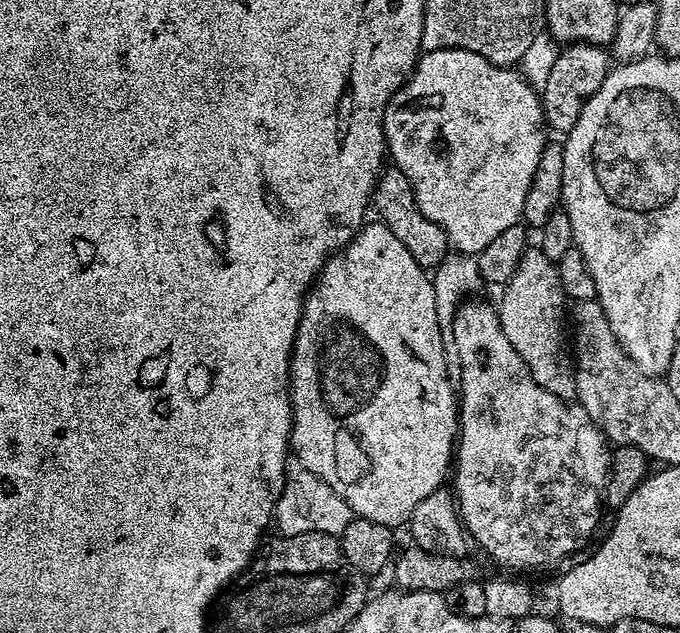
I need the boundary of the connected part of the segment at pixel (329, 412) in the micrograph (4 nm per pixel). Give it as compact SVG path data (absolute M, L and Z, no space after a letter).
M379 222L365 223L360 231L352 237L352 240L339 252L329 256L323 268L320 269L319 276L316 277L311 288L308 289L307 296L302 301L300 309L300 324L296 327L296 341L292 343L292 358L288 370L288 390L290 393L290 403L292 406L292 434L290 437L290 452L293 457L298 459L299 467L304 468L310 474L320 477L322 482L326 482L326 486L330 486L330 490L334 490L334 494L338 494L346 503L352 507L353 513L361 520L369 520L370 522L378 522L379 524L387 524L389 526L397 526L411 517L414 506L418 506L418 502L422 502L422 498L426 498L430 494L441 491L444 475L449 475L450 465L454 460L454 445L458 440L458 396L454 388L450 384L446 374L446 363L443 358L443 334L440 331L438 322L438 310L435 308L434 286L432 285L432 276L422 267L418 266L418 262L414 262L414 254L410 254L410 250L406 250L406 246L402 246L402 242L398 242L398 238L394 238L394 234L390 234L390 230Z

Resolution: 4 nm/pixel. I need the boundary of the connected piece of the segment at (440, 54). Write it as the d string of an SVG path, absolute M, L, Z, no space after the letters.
M439 48L439 50L434 52L424 52L420 59L417 60L416 69L413 70L412 75L409 76L407 82L405 82L403 86L401 86L398 91L392 95L392 101L384 108L384 142L386 145L386 150L391 163L397 169L399 169L399 171L403 173L405 177L407 177L408 183L416 196L416 205L419 206L419 209L422 210L423 216L426 217L428 221L434 222L439 228L443 229L447 233L450 239L451 247L453 249L456 249L460 253L473 256L483 252L486 246L488 246L492 240L498 238L498 236L500 236L504 230L508 230L508 228L517 225L521 221L524 212L526 194L529 193L529 188L533 182L533 176L537 172L538 162L541 160L541 155L544 153L544 146L548 142L547 137L544 137L544 132L546 133L546 123L543 106L541 104L541 97L538 95L537 89L529 85L515 67L492 64L486 58L482 58L470 50L462 50L461 48Z

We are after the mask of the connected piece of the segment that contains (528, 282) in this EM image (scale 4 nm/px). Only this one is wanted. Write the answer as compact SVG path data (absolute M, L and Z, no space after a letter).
M529 247L518 262L513 276L503 286L502 293L504 293L504 297L501 298L500 304L498 303L502 334L506 334L506 338L510 338L510 346L514 346L514 350L518 350L522 362L526 362L526 366L530 370L534 382L538 382L538 386L542 386L542 390L548 390L561 402L575 401L576 370L573 357L570 355L569 341L568 344L564 341L566 293L560 281L559 267L550 258L546 258L546 254L542 254L539 247Z

